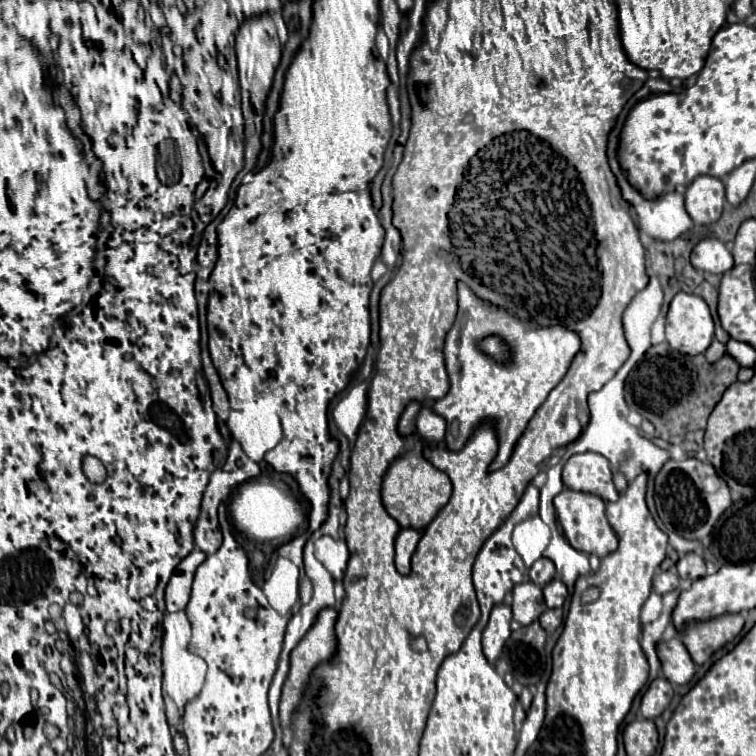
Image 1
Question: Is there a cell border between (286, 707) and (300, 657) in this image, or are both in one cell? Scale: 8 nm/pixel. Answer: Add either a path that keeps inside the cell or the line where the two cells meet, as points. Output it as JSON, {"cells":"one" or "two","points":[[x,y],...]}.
{"cells":"one","points":[[292,682]]}

